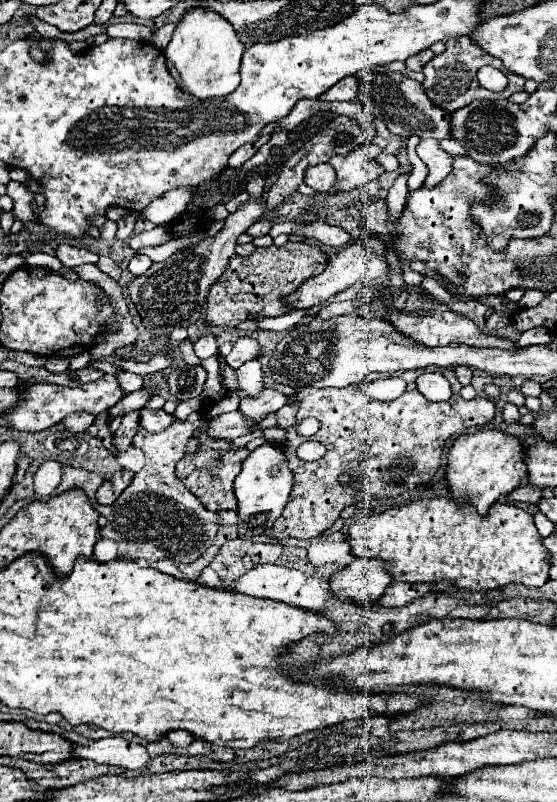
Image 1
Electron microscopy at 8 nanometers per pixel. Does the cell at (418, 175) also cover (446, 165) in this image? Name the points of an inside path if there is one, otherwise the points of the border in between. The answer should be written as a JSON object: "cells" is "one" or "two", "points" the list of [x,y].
{"cells":"two","points":[[421,140],[416,145],[416,153],[424,162],[424,165],[428,167],[428,175],[426,175],[422,186]]}

